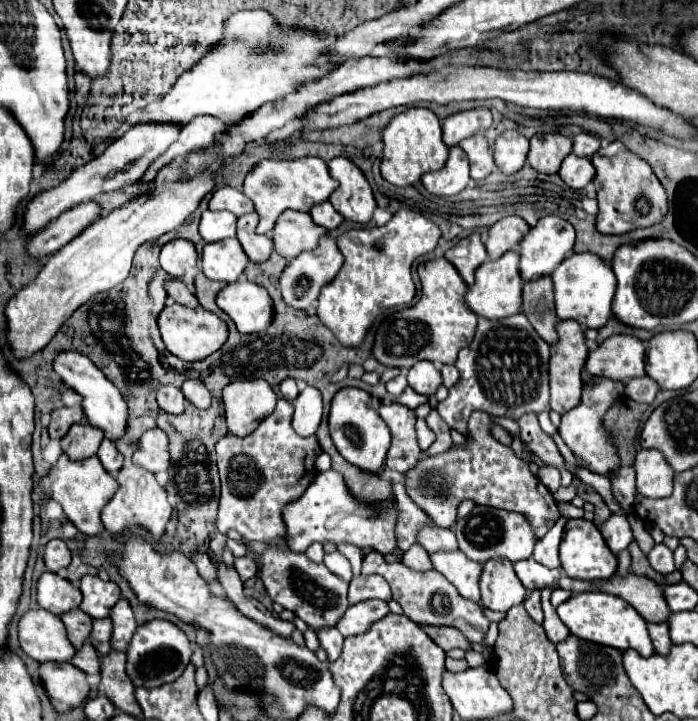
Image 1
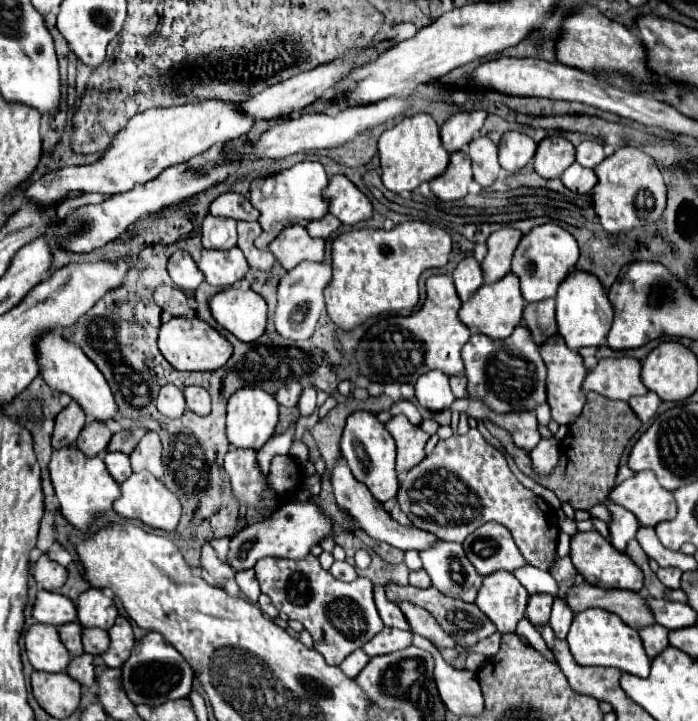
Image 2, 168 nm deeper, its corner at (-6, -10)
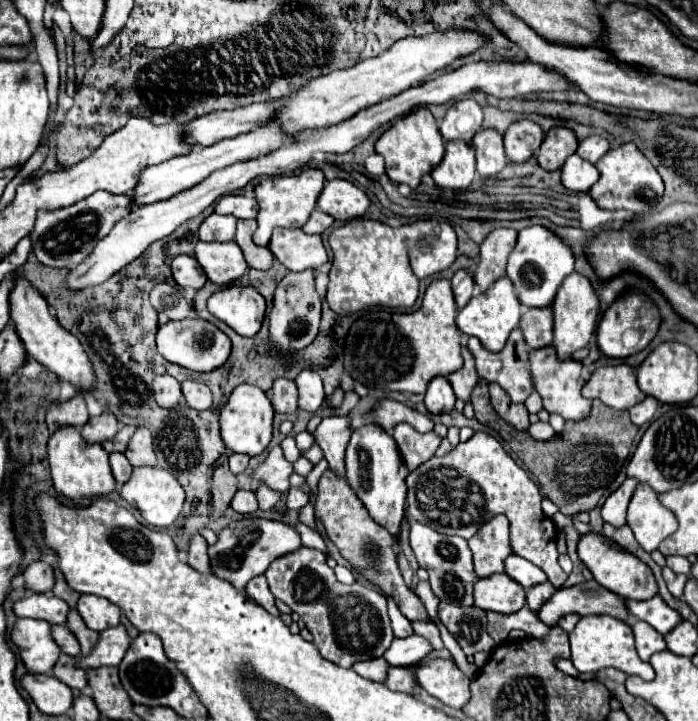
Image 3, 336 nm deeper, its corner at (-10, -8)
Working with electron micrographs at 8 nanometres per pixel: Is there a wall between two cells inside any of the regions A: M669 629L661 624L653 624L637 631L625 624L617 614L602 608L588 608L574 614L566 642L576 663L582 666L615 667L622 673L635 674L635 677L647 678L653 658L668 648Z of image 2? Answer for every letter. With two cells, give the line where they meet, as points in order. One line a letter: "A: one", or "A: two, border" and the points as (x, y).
A: two, border (639, 631), (644, 652), (651, 659)

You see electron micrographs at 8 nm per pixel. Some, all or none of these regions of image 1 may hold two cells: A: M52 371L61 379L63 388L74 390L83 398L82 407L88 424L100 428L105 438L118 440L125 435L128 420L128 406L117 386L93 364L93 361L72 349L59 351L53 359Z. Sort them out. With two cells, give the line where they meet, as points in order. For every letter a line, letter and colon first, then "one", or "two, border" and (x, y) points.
A: one

